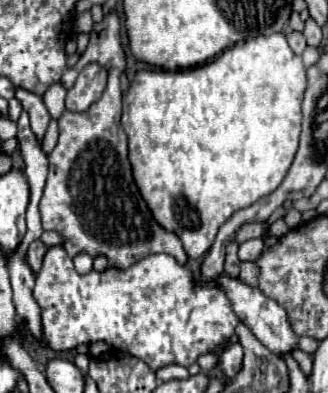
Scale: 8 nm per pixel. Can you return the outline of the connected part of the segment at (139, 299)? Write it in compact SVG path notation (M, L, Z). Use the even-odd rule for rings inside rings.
M51 246L37 276L33 296L41 306L43 338L51 350L61 352L79 344L103 340L113 348L143 360L153 372L167 364L193 364L197 356L207 354L217 344L223 344L239 324L239 318L231 308L231 300L221 290L217 290L217 286L197 286L191 272L185 266L179 266L177 260L169 254L151 254L127 270L111 266L105 272L93 270L81 276L73 268L73 260L65 254L65 250L61 250L61 246Z

